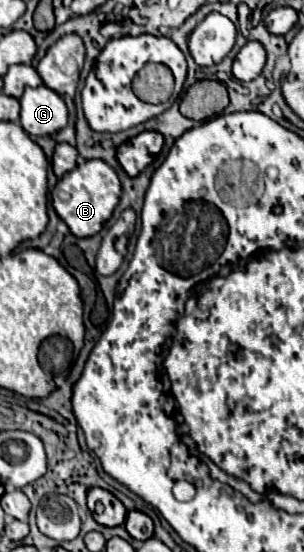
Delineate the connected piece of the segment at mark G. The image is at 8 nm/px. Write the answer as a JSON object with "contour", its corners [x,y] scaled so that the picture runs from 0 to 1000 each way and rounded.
{"contour":[[[145,154],[112,161],[92,158],[66,179],[66,190],[66,226],[112,248],[184,245],[224,223],[211,179]]]}

